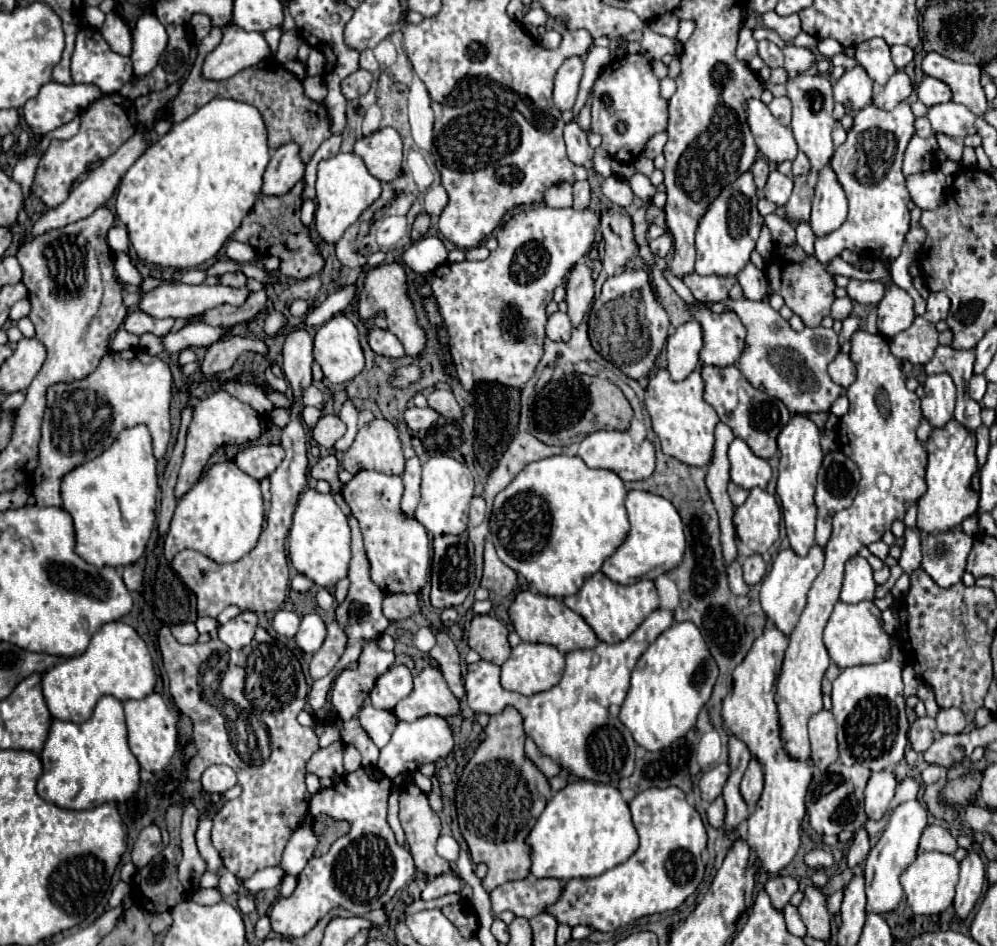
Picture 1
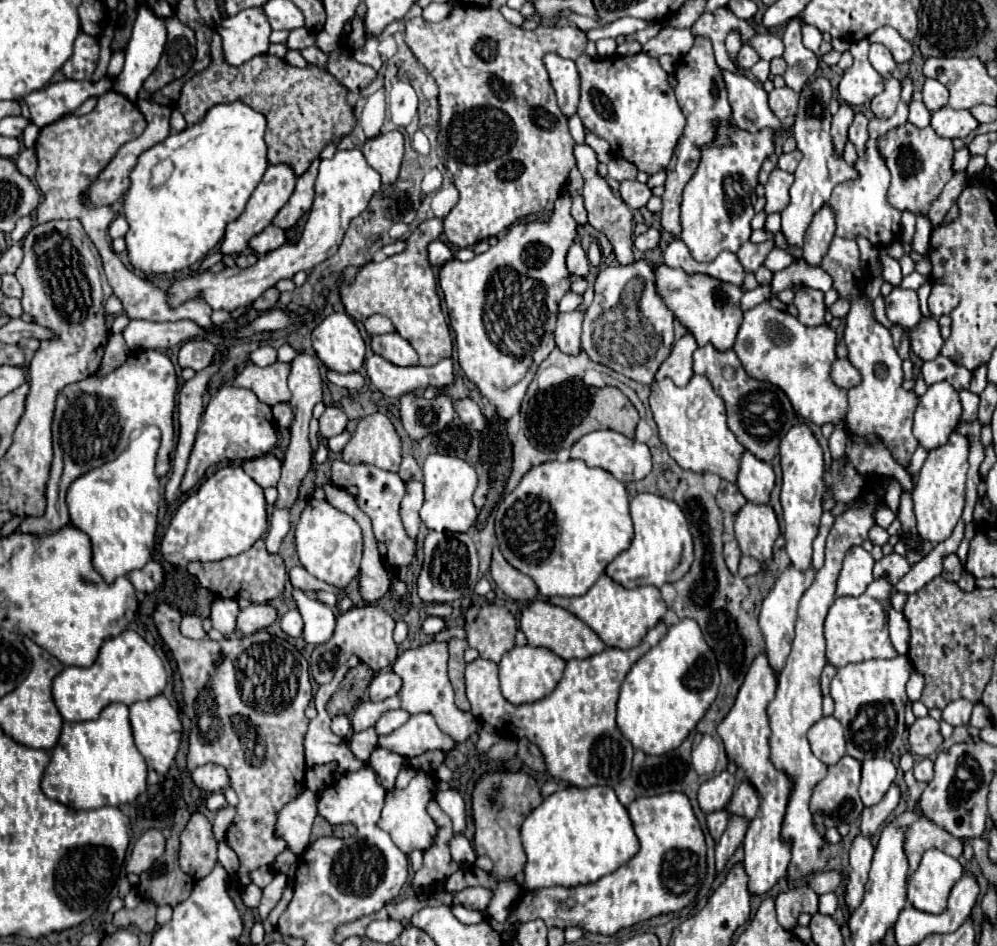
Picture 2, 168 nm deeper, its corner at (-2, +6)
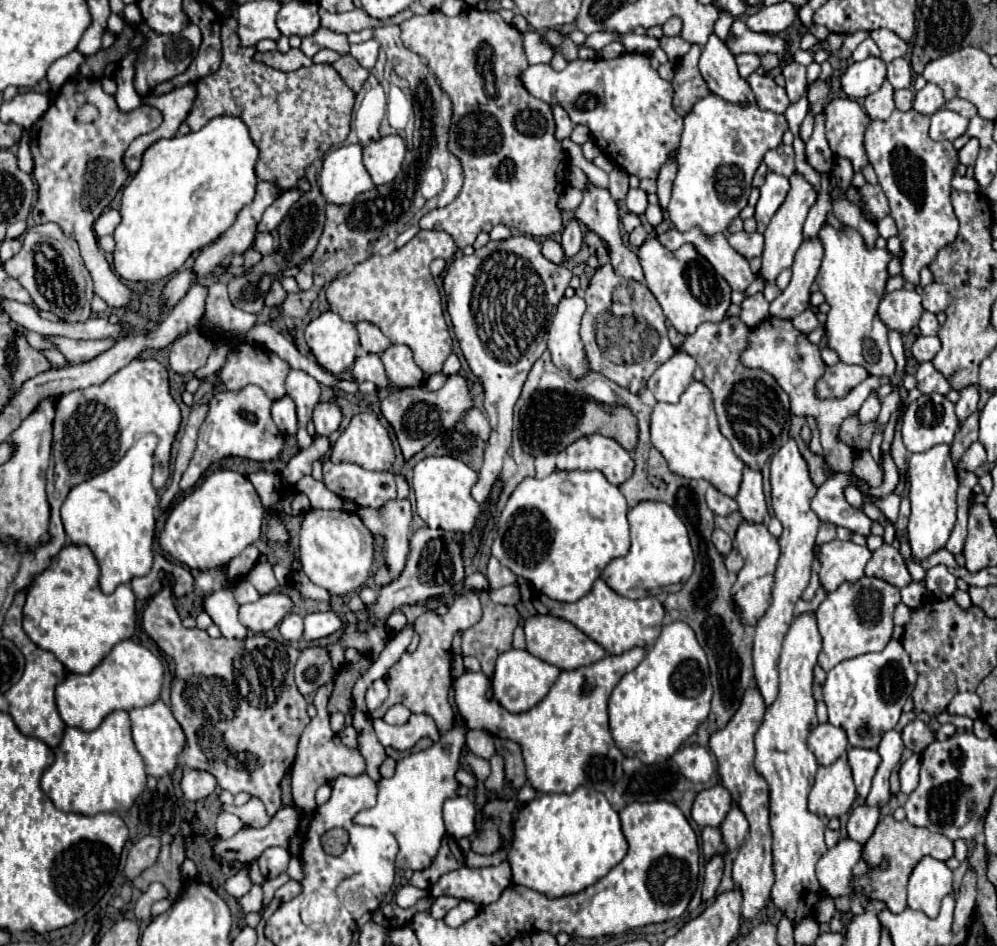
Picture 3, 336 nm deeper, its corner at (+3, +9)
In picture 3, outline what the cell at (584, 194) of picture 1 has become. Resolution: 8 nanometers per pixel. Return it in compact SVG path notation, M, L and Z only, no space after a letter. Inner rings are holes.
M570 220L562 232L562 250L566 258L574 258L580 252L582 246L582 232L578 226L578 220Z

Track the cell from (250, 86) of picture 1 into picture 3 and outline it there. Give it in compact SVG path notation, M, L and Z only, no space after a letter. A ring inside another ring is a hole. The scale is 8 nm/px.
M228 18L222 26L222 66L204 78L200 78L198 84L198 96L194 100L194 106L186 118L186 124L190 130L200 130L216 116L236 116L244 120L244 124L250 130L250 138L258 148L258 162L256 162L256 176L258 180L272 182L280 194L284 190L294 190L298 186L300 178L306 178L306 168L324 158L324 154L334 146L346 140L350 130L350 114L354 106L354 92L346 86L346 82L340 78L340 74L332 68L332 64L312 64L308 68L300 68L294 72L282 72L276 68L270 68L266 64L254 62L252 56L256 52L254 46L242 48L240 38L236 34L236 18Z

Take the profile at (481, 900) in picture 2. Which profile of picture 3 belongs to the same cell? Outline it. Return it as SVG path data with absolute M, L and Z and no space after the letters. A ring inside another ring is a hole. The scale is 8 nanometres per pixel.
M440 896L440 898L434 900L434 904L432 904L432 908L430 908L430 916L436 918L436 920L442 920L442 918L446 916L446 912L448 912L450 908L454 908L458 902L460 902L460 900L456 900L456 898L452 898L452 896Z

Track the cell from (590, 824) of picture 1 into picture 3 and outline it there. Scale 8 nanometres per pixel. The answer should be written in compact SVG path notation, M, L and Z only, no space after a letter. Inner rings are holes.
M580 786L572 794L540 794L532 802L520 806L514 822L514 838L508 852L508 862L512 866L514 884L528 886L548 898L562 898L568 894L578 894L580 890L596 884L626 856L626 852L628 842L622 834L618 812L612 810L604 794Z

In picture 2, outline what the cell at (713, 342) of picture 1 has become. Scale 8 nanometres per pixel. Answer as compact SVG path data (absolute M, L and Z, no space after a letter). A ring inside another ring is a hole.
M659 265L655 269L655 281L663 301L675 313L675 317L695 335L699 347L711 343L715 349L731 349L735 345L743 319L739 305L739 299L743 295L741 287L717 281L707 275L687 275L683 269L671 269L667 265Z

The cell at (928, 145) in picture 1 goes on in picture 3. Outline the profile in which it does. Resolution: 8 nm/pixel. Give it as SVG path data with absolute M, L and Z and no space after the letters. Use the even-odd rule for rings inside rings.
M894 110L884 122L870 122L864 146L870 164L878 174L878 182L890 202L890 216L896 220L898 238L902 242L902 278L918 284L920 270L928 266L940 248L950 246L958 234L958 218L950 204L952 172L958 164L958 150L952 142L934 142L928 136L930 118L916 110Z

